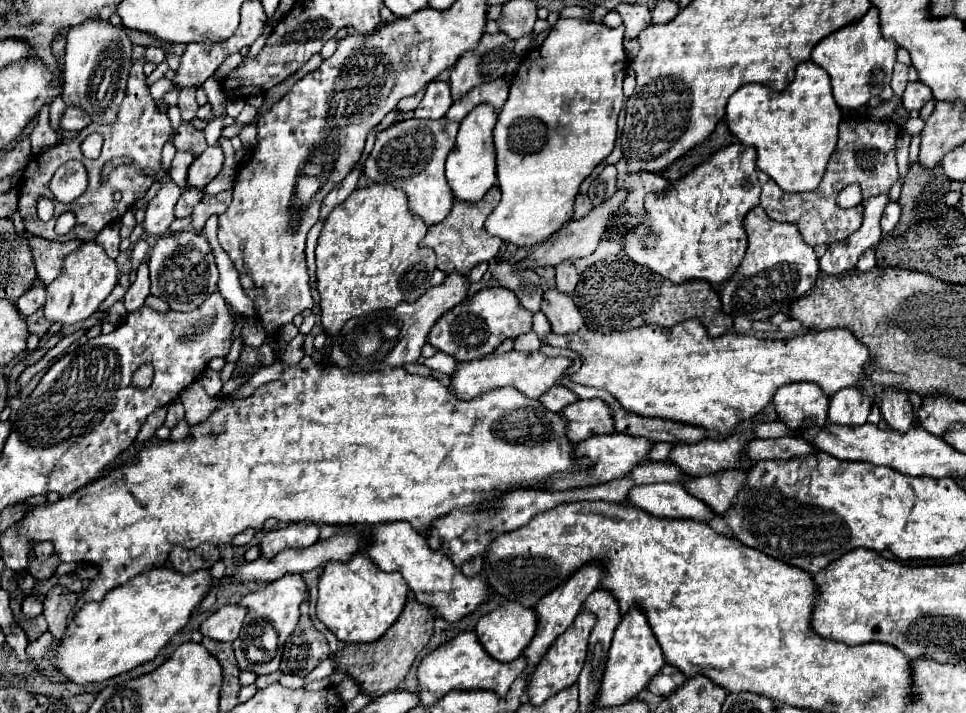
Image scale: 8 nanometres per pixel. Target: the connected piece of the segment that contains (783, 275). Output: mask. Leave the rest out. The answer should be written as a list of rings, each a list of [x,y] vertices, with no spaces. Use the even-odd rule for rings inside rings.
[[[761,206],[753,208],[745,216],[743,226],[745,226],[745,232],[747,232],[747,242],[749,242],[747,244],[747,254],[741,260],[735,274],[723,286],[719,286],[717,292],[719,292],[725,314],[729,314],[729,316],[749,316],[751,320],[769,320],[777,312],[789,312],[791,304],[795,300],[799,300],[815,284],[817,274],[819,274],[817,256],[815,256],[813,248],[803,242],[801,232],[799,232],[799,228],[795,228],[795,224],[785,224],[785,222],[771,220]]]

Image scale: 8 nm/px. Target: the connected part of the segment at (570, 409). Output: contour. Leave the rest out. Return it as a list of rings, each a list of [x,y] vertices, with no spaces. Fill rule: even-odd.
[[[577,400],[561,412],[567,420],[567,438],[579,444],[595,434],[613,434],[613,416],[603,400]]]

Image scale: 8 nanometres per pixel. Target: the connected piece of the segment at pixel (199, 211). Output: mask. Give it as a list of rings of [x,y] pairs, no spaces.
[[[225,190],[221,194],[205,194],[203,200],[193,208],[193,214],[191,214],[191,220],[193,220],[193,228],[197,232],[203,230],[205,226],[205,220],[213,214],[213,212],[223,212],[227,206],[231,204],[231,190]]]

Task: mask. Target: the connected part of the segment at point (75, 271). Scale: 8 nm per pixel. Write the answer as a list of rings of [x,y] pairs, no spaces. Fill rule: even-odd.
[[[83,242],[63,260],[61,274],[51,282],[51,286],[47,286],[47,300],[43,306],[45,318],[55,324],[77,324],[81,320],[87,320],[113,292],[113,288],[117,286],[117,278],[117,264],[105,254],[103,246],[97,242]]]

